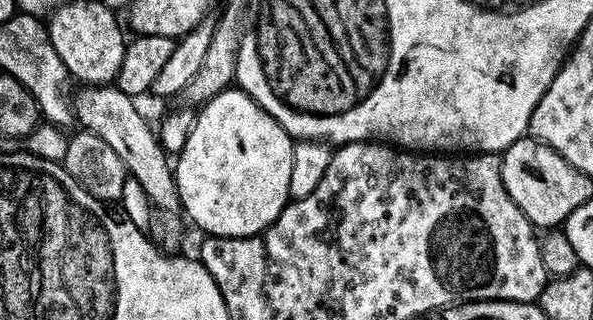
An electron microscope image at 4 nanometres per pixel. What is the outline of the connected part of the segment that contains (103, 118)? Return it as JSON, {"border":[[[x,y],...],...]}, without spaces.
{"border":[[[86,85],[78,90],[82,91],[73,92],[72,95],[77,126],[103,139],[122,162],[125,174],[140,183],[140,189],[147,195],[151,208],[156,212],[152,219],[154,243],[163,249],[177,248],[174,246],[182,235],[178,187],[174,184],[171,160],[159,143],[155,128],[146,124],[145,117],[134,104],[137,102],[116,85]]]}

